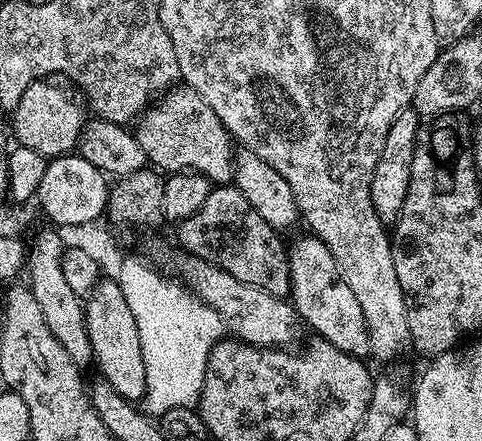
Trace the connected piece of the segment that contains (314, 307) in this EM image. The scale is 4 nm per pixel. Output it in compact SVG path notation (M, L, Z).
M307 235L298 237L294 242L289 242L288 252L290 255L290 291L292 304L298 311L299 317L307 326L315 329L317 336L326 340L334 347L340 347L348 355L363 359L371 356L370 340L368 339L368 327L364 323L364 311L360 311L360 303L348 283L339 274L336 259L332 259L332 251L318 237Z

